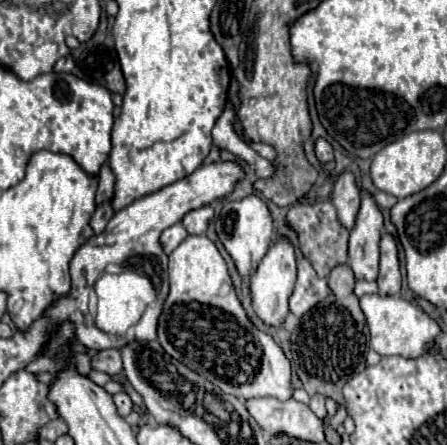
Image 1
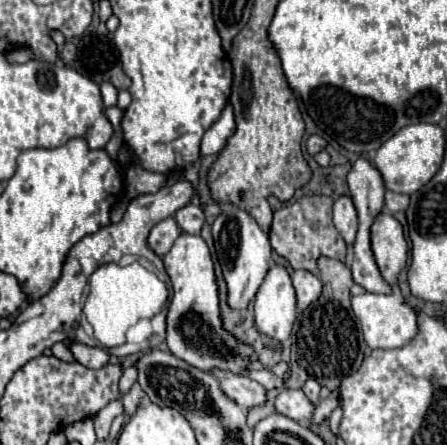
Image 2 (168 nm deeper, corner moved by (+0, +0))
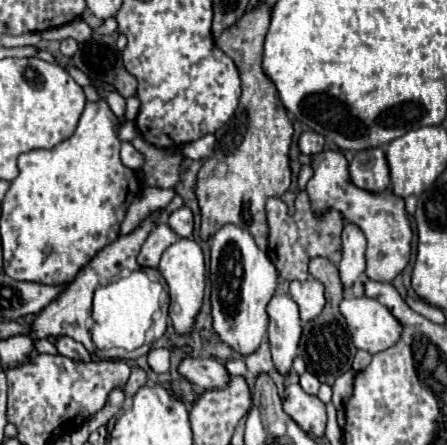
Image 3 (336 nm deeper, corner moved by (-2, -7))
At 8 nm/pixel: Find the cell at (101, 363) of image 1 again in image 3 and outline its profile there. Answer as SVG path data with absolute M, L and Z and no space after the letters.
M68 336L58 338L56 348L58 348L58 352L60 352L62 356L66 356L66 358L70 358L70 360L76 360L76 362L92 362L90 352L88 352L80 342L76 342L76 340L68 338Z

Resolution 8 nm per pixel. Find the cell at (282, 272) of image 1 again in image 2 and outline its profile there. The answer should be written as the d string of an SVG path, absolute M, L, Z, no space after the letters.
M272 265L256 299L256 327L274 341L286 341L296 321L296 295L288 271L282 265Z

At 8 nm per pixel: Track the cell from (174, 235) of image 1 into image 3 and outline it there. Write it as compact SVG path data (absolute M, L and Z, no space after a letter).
M156 224L152 232L148 234L146 242L142 244L142 250L138 254L138 264L148 268L158 268L158 262L164 254L164 250L178 240L178 234L168 224Z

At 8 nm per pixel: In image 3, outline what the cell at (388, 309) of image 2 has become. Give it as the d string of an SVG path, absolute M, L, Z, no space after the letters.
M346 296L340 304L350 330L354 346L370 354L392 348L402 336L402 324L378 300L362 296Z

